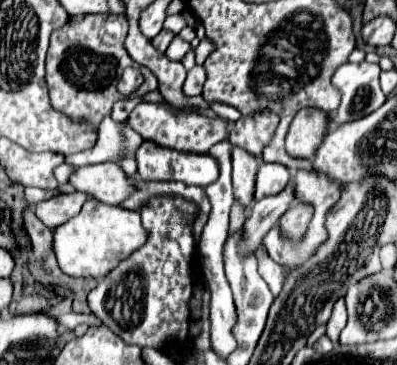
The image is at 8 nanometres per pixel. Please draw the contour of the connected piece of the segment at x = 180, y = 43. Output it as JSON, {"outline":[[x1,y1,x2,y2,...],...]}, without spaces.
{"outline":[[175,35,173,37,173,41,169,43,169,47,167,47,167,57,169,59,175,59,175,61,181,61,181,57,187,53,191,49,191,45,187,43,187,41,183,41,179,35]]}

